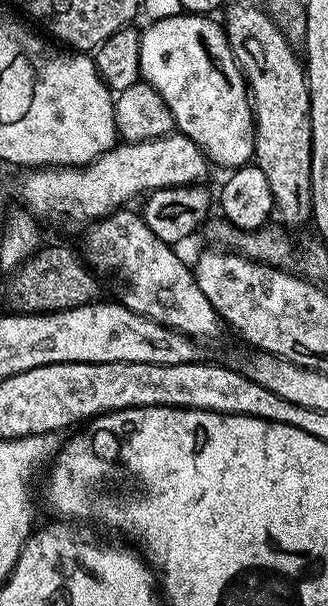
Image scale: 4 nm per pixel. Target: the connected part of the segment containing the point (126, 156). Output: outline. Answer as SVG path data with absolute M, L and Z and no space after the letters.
M179 134L159 136L153 140L133 140L117 143L109 152L104 152L98 159L78 168L37 168L29 171L24 180L23 207L29 209L33 216L69 216L72 220L95 222L101 216L107 216L125 207L127 200L136 195L147 194L157 188L173 188L183 184L200 184L203 176L210 169L210 161L197 144L190 138Z

